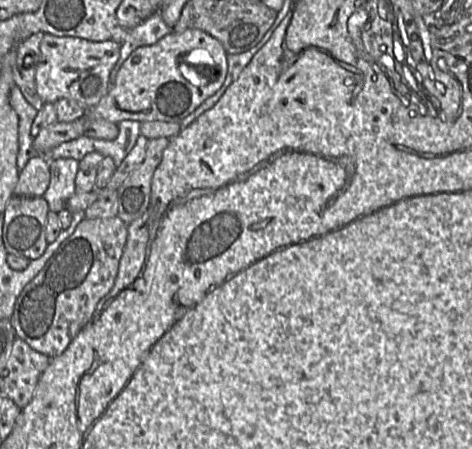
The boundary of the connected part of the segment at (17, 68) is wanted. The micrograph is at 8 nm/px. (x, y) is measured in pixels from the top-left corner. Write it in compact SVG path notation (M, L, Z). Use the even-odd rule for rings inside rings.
M35 33L16 46L16 62L13 70L15 86L20 89L27 102L37 110L45 104L37 93L35 80L42 38L43 33Z

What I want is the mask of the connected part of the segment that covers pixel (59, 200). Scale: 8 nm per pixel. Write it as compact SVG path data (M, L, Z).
M72 158L50 160L50 183L43 198L49 211L59 213L65 209L67 200L76 192L75 178L79 161Z

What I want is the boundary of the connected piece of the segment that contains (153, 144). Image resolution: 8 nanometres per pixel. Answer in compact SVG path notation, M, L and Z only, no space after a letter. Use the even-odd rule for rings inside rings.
M168 138L148 139L143 162L130 174L118 189L117 216L129 225L147 210L150 202L151 181L162 160Z

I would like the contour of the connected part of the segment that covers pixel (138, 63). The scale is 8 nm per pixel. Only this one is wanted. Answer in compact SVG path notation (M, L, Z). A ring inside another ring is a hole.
M200 29L171 31L155 44L137 48L118 70L114 83L110 86L108 83L107 93L96 106L78 120L56 122L40 131L32 144L35 155L49 159L53 148L82 136L90 119L103 119L115 124L124 120L180 122L220 89L227 74L227 55L217 39ZM180 63L190 68L197 65L203 73L204 83L192 85L181 75Z

